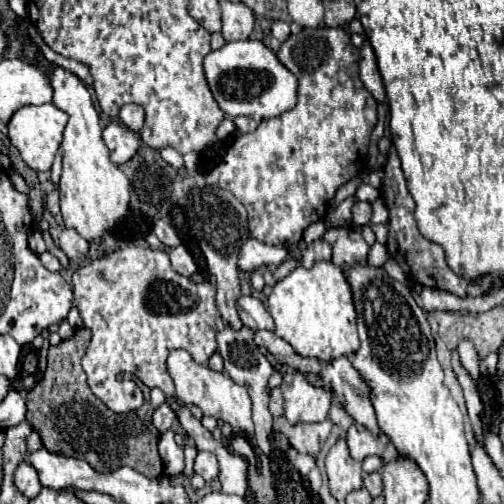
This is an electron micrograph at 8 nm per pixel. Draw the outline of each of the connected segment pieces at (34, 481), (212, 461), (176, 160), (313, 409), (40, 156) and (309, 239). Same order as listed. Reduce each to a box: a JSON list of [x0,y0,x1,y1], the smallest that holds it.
[[13,463,41,499],[193,451,219,483],[159,147,183,167],[281,371,331,423],[7,103,69,171],[303,221,325,245]]

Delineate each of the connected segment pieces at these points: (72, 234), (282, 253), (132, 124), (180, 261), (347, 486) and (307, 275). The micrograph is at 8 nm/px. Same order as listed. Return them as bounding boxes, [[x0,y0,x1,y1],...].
[[59,229,89,263],[238,239,289,271],[119,103,145,133],[169,245,197,277],[325,439,363,503],[267,261,359,361]]

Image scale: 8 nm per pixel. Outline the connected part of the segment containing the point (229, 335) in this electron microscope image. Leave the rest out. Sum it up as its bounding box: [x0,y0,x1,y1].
[217,325,273,455]

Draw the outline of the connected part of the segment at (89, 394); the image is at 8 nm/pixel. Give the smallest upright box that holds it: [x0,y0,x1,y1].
[27,327,163,479]

